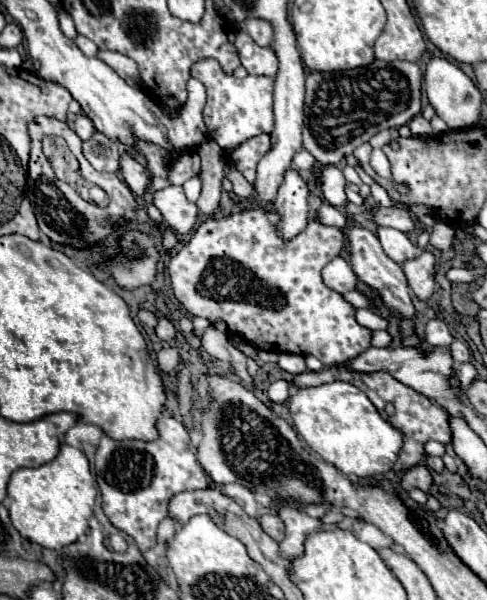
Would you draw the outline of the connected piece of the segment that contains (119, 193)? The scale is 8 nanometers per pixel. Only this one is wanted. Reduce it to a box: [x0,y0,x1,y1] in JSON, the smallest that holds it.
[28,116,136,248]

